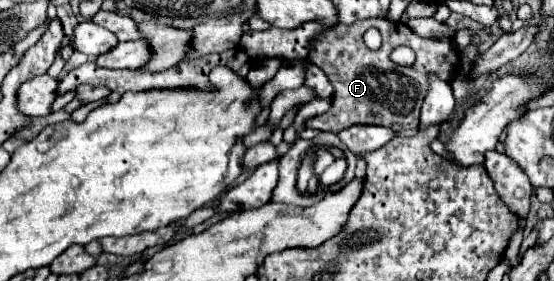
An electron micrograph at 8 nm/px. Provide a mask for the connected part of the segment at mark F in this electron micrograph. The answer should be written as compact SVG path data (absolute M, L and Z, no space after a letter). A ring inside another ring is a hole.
M366 19L356 21L352 25L334 25L334 29L328 29L324 35L316 39L318 41L314 41L314 49L310 51L308 59L314 65L318 65L332 81L334 103L328 113L306 121L306 127L312 129L336 133L350 125L364 123L364 125L384 125L388 129L394 129L394 133L410 133L418 127L420 107L422 99L426 97L430 75L450 79L452 71L460 69L458 49L450 35L424 39L416 35L410 27L406 27L402 21L394 23L388 19ZM370 27L376 27L382 35L382 45L376 51L368 49L362 39L362 35ZM400 45L406 45L416 53L414 65L404 67L396 65L390 59L390 53Z

